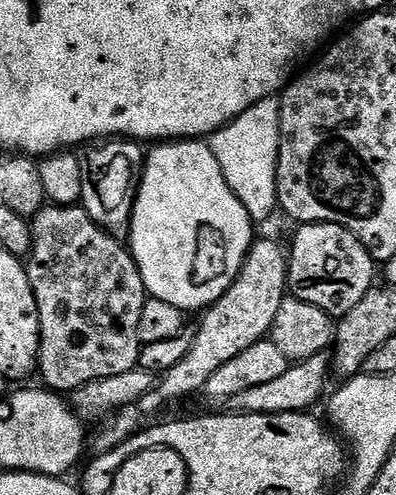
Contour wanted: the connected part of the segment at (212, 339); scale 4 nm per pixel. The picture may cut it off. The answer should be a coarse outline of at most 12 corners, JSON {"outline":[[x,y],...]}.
{"outline":[[256,239],[189,354],[99,432],[108,452],[268,339],[289,252]]}

